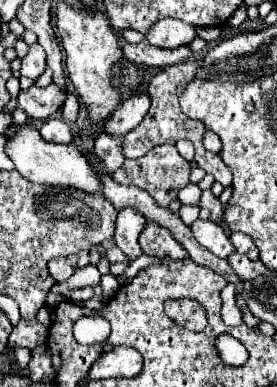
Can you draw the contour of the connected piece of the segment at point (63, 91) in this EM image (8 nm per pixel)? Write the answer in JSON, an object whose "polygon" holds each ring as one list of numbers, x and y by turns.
{"polygon":[[55,83,47,87,33,85,31,89,19,91,17,95,17,101,25,109,25,113,31,119,39,119,39,121,53,117,63,107,65,99,67,99,67,87,59,87]]}

